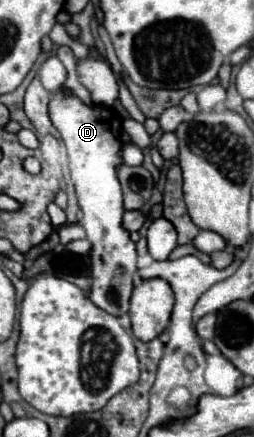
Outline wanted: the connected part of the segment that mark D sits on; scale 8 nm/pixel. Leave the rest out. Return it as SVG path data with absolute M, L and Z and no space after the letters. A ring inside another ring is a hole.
M61 86L51 94L49 118L67 146L71 178L75 184L79 206L83 210L81 224L87 230L87 238L97 248L103 262L103 268L93 268L93 284L89 298L101 310L113 316L127 314L129 296L133 290L133 274L137 272L137 252L135 242L129 238L129 232L121 226L123 196L117 178L117 166L123 164L119 156L119 150L123 146L121 116L111 106L85 104L71 90Z

